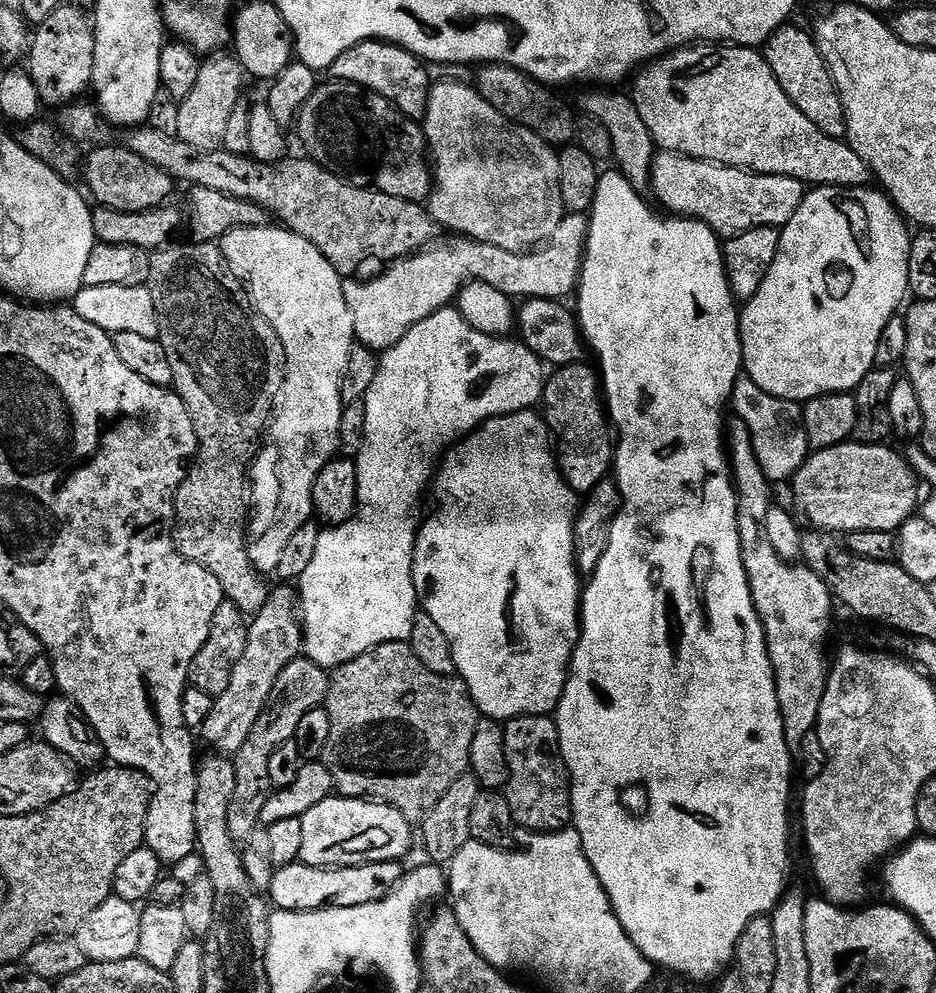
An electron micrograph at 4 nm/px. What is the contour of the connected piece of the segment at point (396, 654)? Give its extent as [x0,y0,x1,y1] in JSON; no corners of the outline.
[322,643,477,822]

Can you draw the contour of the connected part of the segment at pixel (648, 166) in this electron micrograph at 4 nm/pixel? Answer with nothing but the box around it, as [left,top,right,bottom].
[579,90,658,194]

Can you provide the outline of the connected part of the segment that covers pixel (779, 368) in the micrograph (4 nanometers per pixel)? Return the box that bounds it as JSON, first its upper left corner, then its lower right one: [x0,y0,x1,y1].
[740,186,912,402]

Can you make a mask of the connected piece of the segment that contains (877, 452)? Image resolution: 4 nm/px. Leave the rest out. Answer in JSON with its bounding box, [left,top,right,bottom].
[790,442,918,534]

